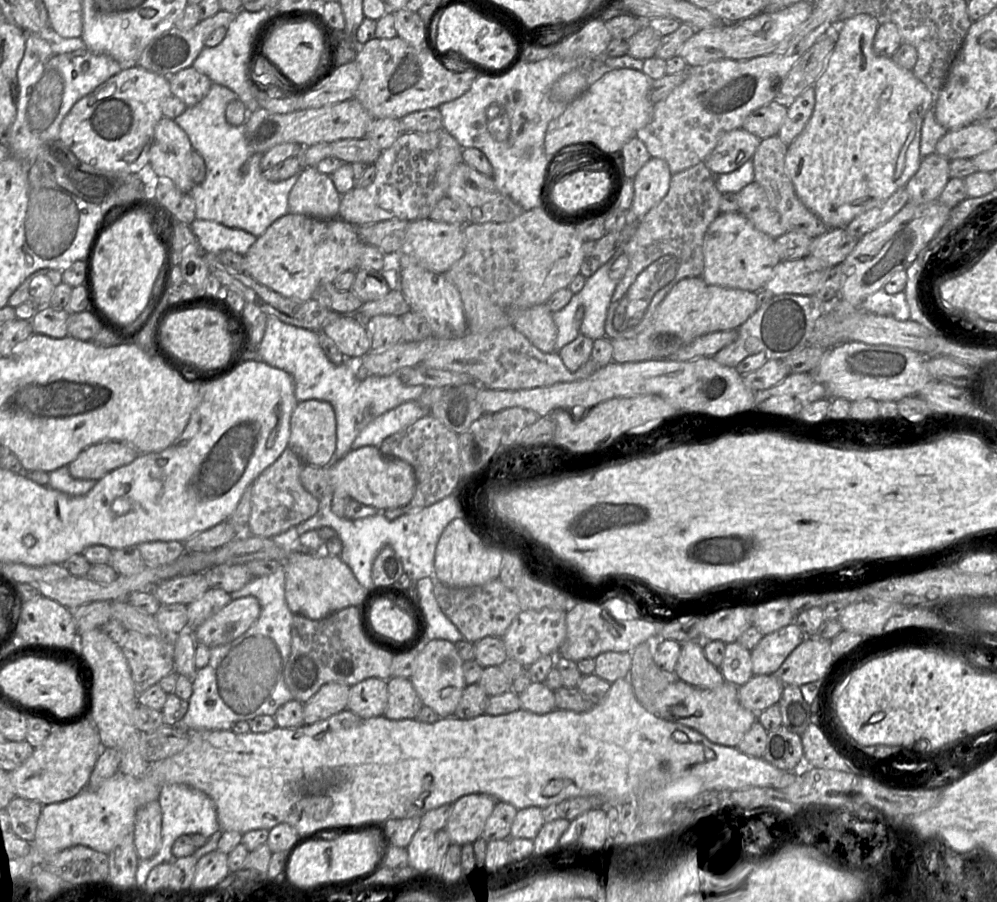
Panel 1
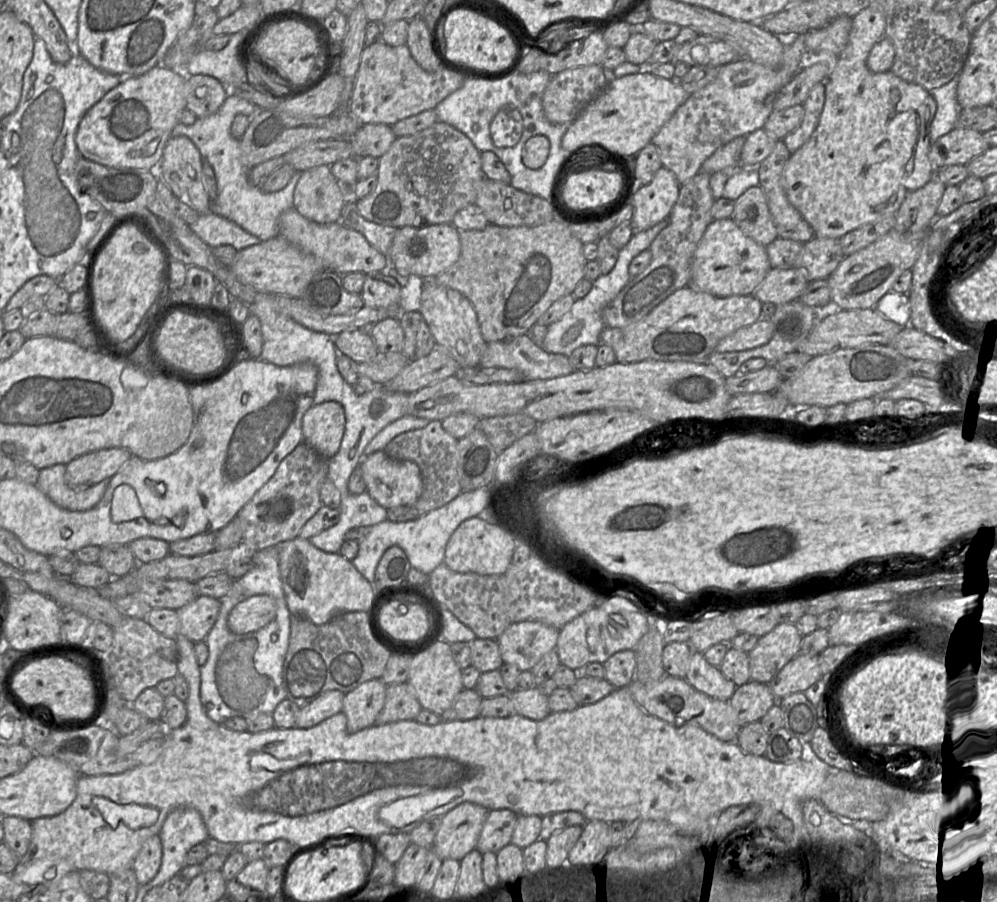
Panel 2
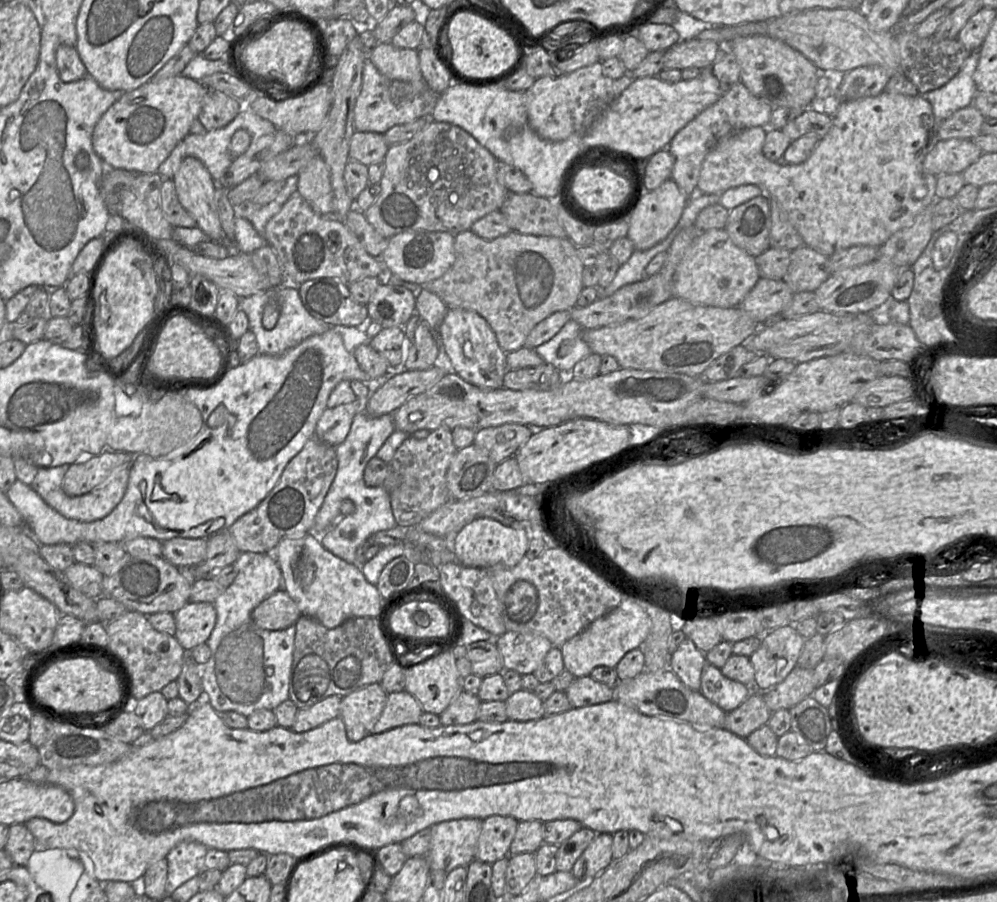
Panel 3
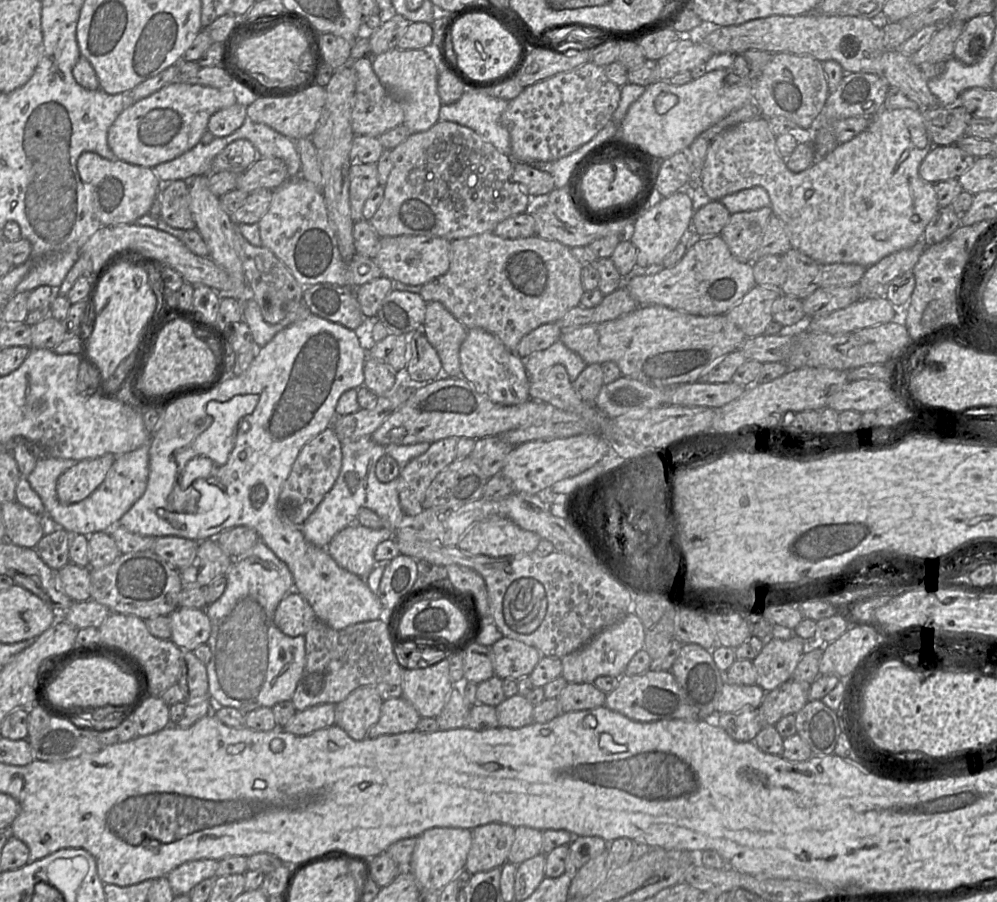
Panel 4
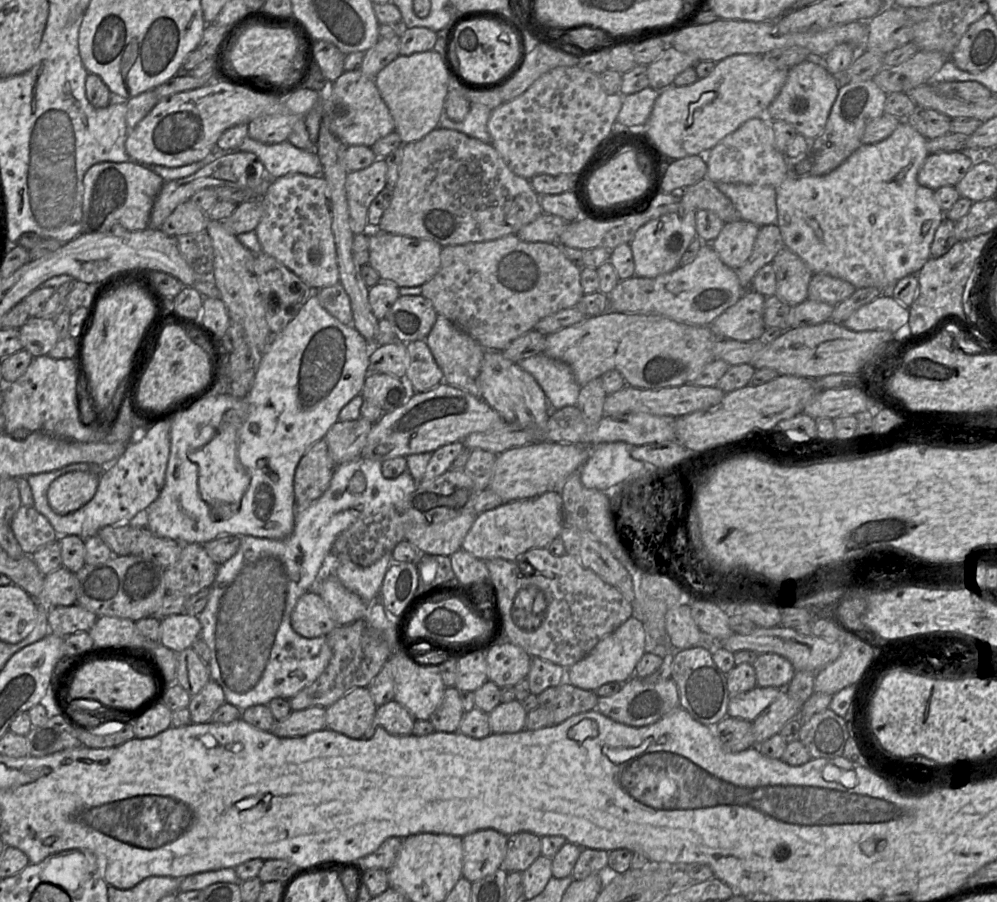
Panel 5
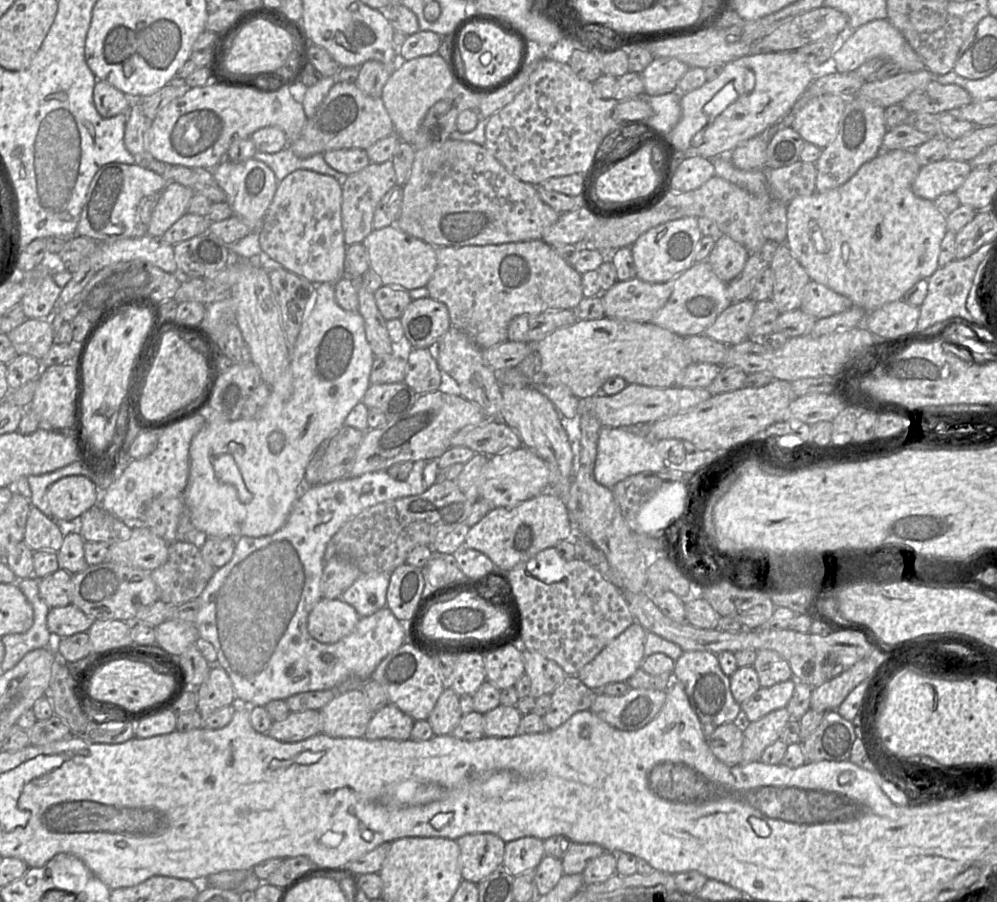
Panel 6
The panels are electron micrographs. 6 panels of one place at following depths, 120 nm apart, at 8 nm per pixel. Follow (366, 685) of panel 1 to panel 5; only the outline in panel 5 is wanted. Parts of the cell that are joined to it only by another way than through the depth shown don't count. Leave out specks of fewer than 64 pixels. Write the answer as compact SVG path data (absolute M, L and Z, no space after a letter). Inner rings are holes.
M357 687L326 709L326 729L361 739L376 714L375 704L367 687Z

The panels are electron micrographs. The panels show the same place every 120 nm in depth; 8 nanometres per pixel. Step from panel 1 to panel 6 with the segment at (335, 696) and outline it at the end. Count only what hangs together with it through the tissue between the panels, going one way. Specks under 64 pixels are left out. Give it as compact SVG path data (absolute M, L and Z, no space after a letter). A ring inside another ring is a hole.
M318 710L291 712L279 721L273 721L268 735L281 742L299 742L322 733L322 718Z

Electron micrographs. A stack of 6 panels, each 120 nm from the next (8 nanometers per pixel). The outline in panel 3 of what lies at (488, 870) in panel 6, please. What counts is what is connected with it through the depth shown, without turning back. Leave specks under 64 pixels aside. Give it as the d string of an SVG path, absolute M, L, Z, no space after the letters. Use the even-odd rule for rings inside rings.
M493 815L483 820L476 845L476 859L487 864L509 855L518 820L510 816Z

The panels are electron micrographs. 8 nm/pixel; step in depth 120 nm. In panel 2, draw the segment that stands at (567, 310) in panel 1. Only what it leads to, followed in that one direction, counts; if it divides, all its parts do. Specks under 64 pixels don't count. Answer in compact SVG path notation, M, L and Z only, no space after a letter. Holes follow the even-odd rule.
M668 218L660 221L653 227L640 232L634 232L629 242L619 250L619 255L614 268L606 275L600 275L594 282L589 293L575 300L571 309L558 321L548 326L543 342L543 348L554 354L562 354L567 357L578 347L583 345L600 345L600 334L605 327L603 321L604 308L618 295L618 293L629 283L629 264L632 259L644 250L649 249L652 241L669 223Z

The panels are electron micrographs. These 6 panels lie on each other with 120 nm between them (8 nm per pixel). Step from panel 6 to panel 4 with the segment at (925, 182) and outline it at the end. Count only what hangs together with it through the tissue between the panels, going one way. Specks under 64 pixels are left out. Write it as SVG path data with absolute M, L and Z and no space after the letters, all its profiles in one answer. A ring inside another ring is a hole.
M957 145L933 146L919 167L919 175L936 185L941 181L958 179L975 162L975 157Z

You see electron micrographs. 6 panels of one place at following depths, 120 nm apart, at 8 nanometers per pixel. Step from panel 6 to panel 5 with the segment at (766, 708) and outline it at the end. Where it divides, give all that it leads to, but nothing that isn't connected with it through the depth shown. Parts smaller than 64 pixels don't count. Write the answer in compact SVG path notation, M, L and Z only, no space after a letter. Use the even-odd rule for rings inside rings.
M756 686L752 690L731 697L727 714L753 722L785 689Z

